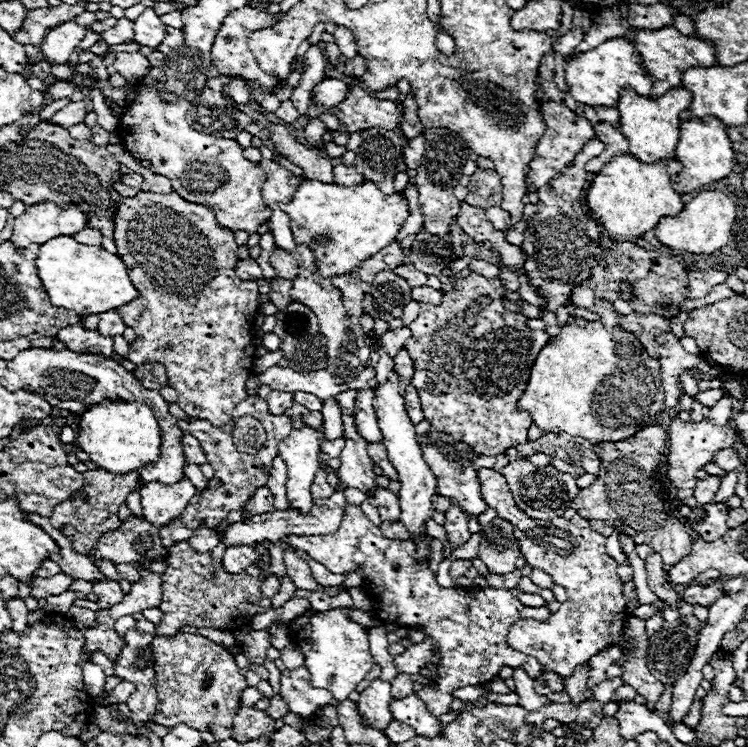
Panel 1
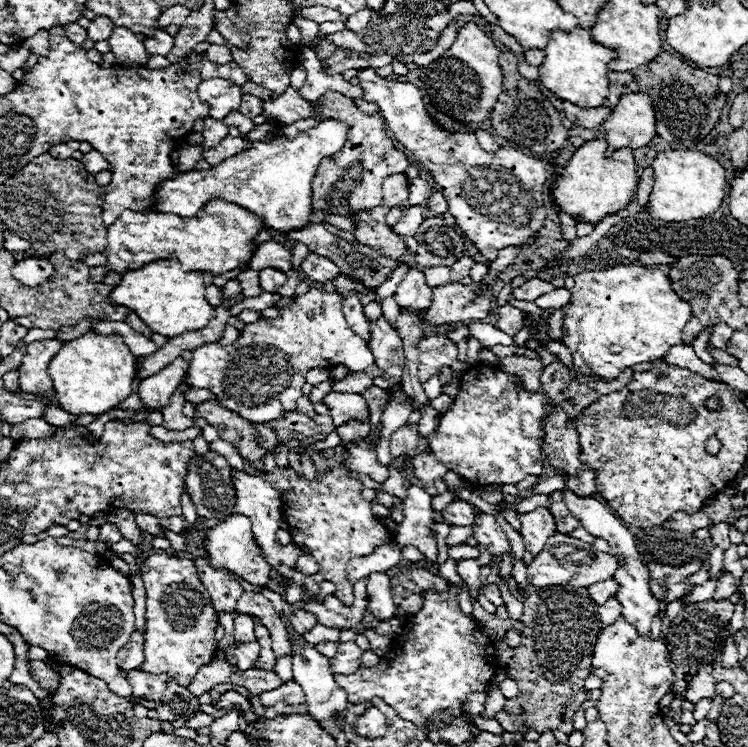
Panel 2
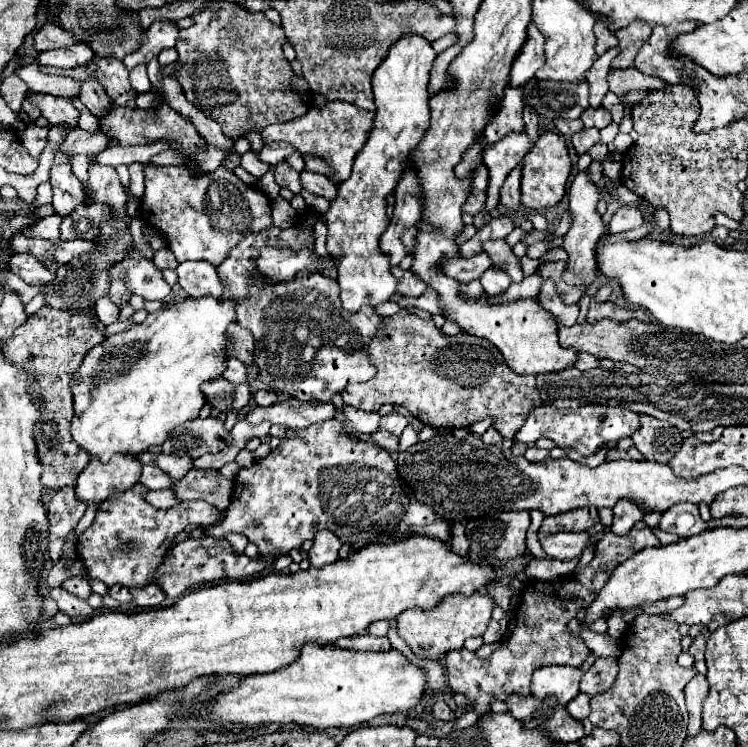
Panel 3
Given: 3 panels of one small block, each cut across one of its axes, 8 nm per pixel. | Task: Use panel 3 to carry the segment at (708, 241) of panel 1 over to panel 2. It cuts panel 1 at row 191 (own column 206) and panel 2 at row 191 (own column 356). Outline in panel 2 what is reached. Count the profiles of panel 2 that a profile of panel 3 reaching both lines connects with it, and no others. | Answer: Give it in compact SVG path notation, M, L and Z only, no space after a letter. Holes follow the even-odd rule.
M668 148L654 158L652 170L654 170L654 190L650 194L646 210L652 216L656 216L656 220L668 220L668 222L692 220L712 214L716 212L716 208L720 208L728 186L726 170L712 156L704 152Z

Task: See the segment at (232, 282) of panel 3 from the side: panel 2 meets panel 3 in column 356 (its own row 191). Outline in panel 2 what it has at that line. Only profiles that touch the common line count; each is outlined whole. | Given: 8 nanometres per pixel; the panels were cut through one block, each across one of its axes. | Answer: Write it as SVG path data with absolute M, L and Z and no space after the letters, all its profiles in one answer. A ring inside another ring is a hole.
M328 92L324 94L318 102L312 106L322 106L322 116L316 120L298 120L294 124L278 124L286 136L296 136L296 132L312 128L312 124L320 122L322 118L336 118L336 120L346 120L348 124L348 138L346 144L336 156L324 158L320 162L320 168L316 170L316 176L312 180L312 196L316 200L316 212L332 212L340 214L344 218L350 218L362 208L376 208L382 202L382 182L390 174L404 172L408 168L406 156L394 146L392 138L386 132L386 122L380 114L366 116L362 114L356 104L338 94L338 92Z

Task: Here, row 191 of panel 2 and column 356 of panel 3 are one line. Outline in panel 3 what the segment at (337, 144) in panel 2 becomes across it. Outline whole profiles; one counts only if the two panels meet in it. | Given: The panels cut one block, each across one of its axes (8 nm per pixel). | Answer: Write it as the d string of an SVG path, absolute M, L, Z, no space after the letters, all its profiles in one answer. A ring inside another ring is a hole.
M412 30L404 32L390 48L382 64L372 74L372 92L376 102L374 128L364 148L356 154L352 174L338 184L338 196L330 202L326 214L328 224L328 254L338 260L340 300L348 312L358 312L360 306L378 306L388 302L396 292L398 280L390 272L390 258L380 250L380 236L388 228L386 196L394 192L404 174L408 154L428 130L428 80L432 62L438 56L432 44Z

